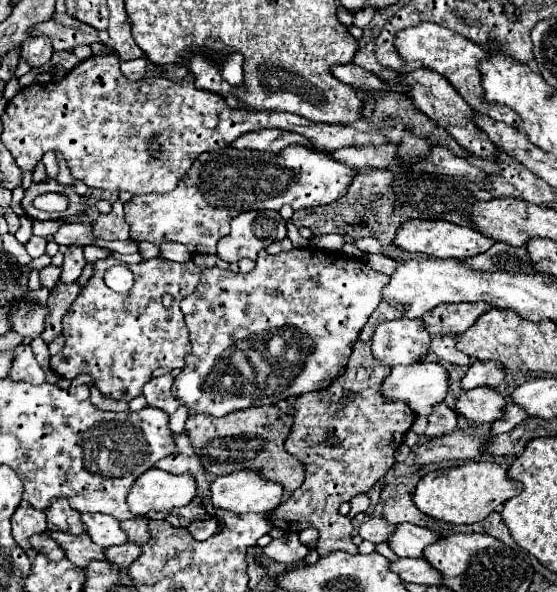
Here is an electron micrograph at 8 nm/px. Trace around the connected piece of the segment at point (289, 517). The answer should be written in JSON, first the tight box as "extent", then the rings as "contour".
{"extent":[270,301,416,555],"contour":[[[382,301],[354,343],[346,371],[332,381],[330,387],[304,393],[294,403],[294,425],[284,447],[290,455],[298,457],[300,463],[306,463],[306,479],[286,503],[270,513],[270,519],[280,529],[294,533],[300,533],[304,525],[316,527],[320,535],[316,549],[320,555],[332,551],[346,551],[352,555],[358,553],[358,547],[352,543],[350,535],[352,521],[340,515],[338,509],[342,503],[350,501],[352,491],[354,495],[370,491],[374,483],[384,477],[394,463],[396,441],[404,439],[416,419],[408,405],[386,403],[384,397],[380,397],[380,381],[388,377],[390,367],[378,363],[370,347],[376,327],[383,322],[402,318],[407,307],[394,301]]]}

